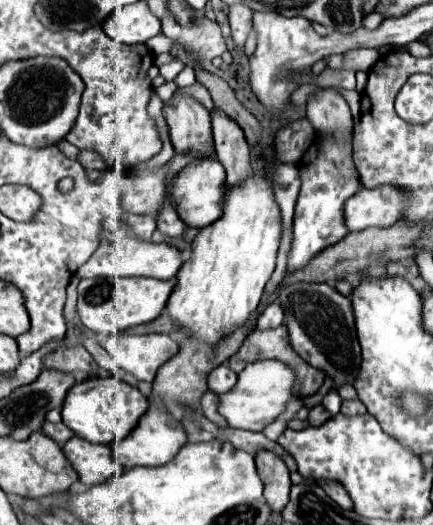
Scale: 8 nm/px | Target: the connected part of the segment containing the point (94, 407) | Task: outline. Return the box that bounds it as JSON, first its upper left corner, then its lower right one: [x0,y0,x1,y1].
[63,376,149,444]

